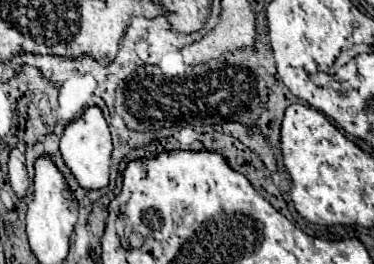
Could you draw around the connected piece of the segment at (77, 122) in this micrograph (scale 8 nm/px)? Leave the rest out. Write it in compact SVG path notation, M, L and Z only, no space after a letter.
M88 106L82 116L74 118L72 122L66 124L64 134L60 138L60 150L64 162L70 166L72 174L80 182L82 188L92 190L92 188L104 188L108 184L108 174L110 174L110 154L112 154L112 138L110 138L110 128L108 122L98 106Z

